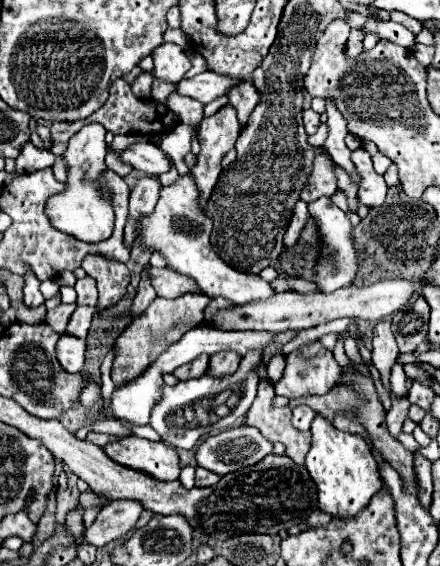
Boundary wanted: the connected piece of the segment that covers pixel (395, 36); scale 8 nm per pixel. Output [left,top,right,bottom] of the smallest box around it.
[362,18,416,48]

